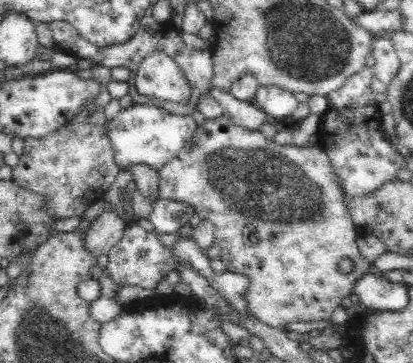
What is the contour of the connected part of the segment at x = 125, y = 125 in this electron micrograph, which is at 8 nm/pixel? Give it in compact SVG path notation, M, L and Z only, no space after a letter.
M136 103L122 108L111 121L106 120L104 131L110 147L113 151L113 158L121 170L126 170L132 165L147 165L152 169L159 170L166 163L170 163L180 149L188 143L198 125L188 115L171 114L170 111L154 103Z

